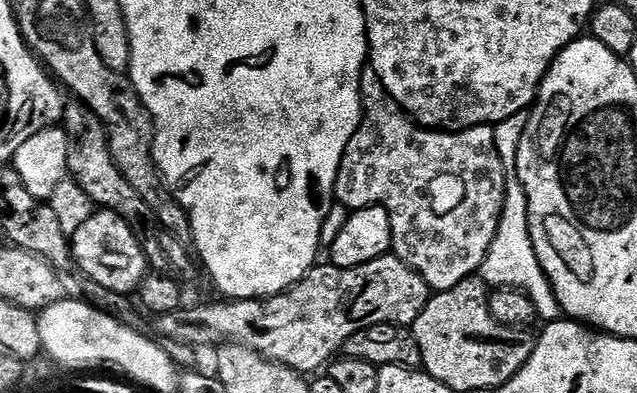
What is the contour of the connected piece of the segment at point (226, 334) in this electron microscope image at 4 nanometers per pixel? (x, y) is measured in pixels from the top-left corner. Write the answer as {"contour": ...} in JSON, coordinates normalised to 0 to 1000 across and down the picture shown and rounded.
{"contour":[[[619,646],[554,682],[527,682],[520,667],[509,667],[509,672],[502,667],[488,682],[460,733],[451,733],[447,743],[438,743],[435,753],[419,753],[414,763],[353,761],[345,768],[352,774],[314,774],[309,784],[292,786],[290,781],[287,789],[278,789],[259,804],[245,804],[242,819],[245,819],[246,847],[243,845],[243,852],[257,865],[303,880],[378,875],[421,916],[460,936],[463,947],[485,952],[484,947],[498,944],[496,949],[501,949],[538,888],[543,860],[549,860],[549,850],[562,850],[562,840],[575,840],[581,830],[595,824],[644,830],[656,809],[662,786],[672,776],[673,761],[675,735],[670,718]]]}

